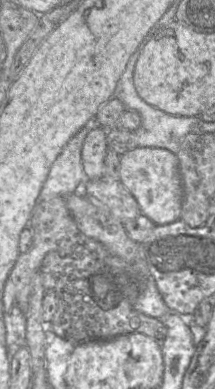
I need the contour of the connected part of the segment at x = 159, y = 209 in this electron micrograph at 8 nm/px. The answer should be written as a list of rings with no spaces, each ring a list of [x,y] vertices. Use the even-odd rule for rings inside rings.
[[[138,146],[122,155],[120,181],[135,197],[142,213],[156,225],[181,219],[183,187],[177,154],[163,148]]]

